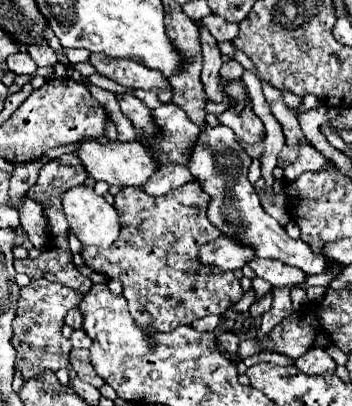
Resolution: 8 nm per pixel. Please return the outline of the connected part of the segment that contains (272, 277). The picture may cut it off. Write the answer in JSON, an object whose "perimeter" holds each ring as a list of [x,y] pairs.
{"perimeter":[[[255,258],[253,262],[249,262],[249,266],[253,268],[253,272],[267,280],[271,286],[275,288],[287,288],[287,286],[299,286],[305,282],[307,274],[301,272],[301,268],[289,266],[289,264],[281,264],[279,260],[263,260],[263,258]]]}

